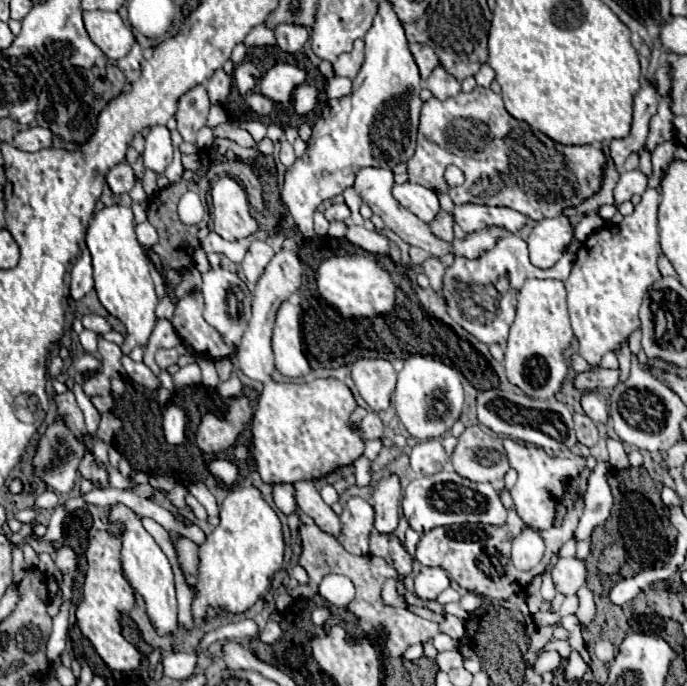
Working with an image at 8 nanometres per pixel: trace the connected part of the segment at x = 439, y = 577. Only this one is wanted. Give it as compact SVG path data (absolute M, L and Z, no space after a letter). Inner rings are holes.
M420 567L418 575L414 577L414 591L424 601L434 601L448 585L450 577L442 567Z

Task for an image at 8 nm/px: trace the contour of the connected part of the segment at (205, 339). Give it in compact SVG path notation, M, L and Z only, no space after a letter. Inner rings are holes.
M190 293L178 301L174 317L170 319L180 339L196 353L202 353L210 359L224 359L230 353L230 347L218 337L218 331L206 323L202 317L204 301L200 293Z

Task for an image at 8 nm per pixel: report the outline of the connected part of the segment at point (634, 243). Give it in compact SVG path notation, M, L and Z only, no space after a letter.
M646 189L632 215L624 217L618 225L606 223L594 231L576 253L574 269L566 279L568 313L572 331L580 343L578 353L590 365L598 365L602 355L616 351L628 341L632 331L640 329L638 309L642 297L662 277L658 271L658 257L662 255L656 223L658 203L660 193Z

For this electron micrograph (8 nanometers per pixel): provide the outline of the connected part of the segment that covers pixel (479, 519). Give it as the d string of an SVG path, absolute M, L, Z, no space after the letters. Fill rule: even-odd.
M444 469L436 475L416 477L410 481L402 499L402 509L410 527L418 533L452 523L488 523L498 527L506 523L506 507L502 505L496 489L490 483L468 481L454 469Z

